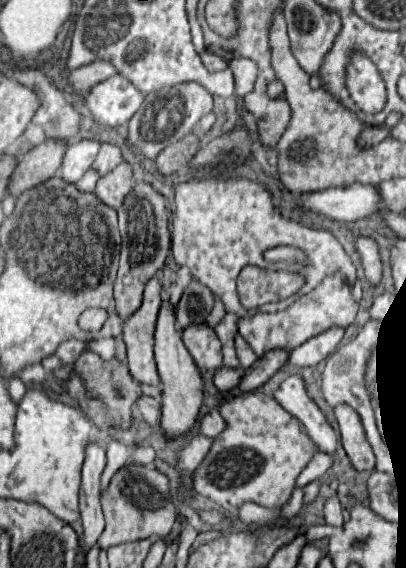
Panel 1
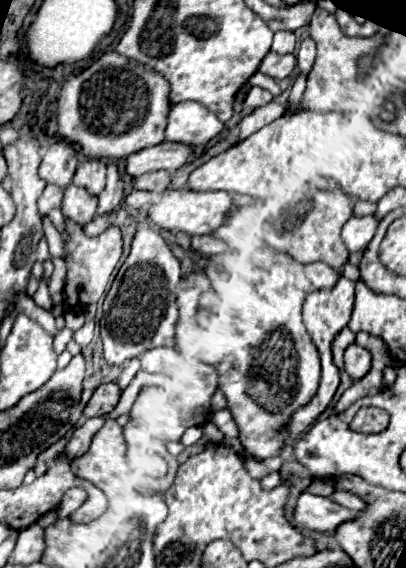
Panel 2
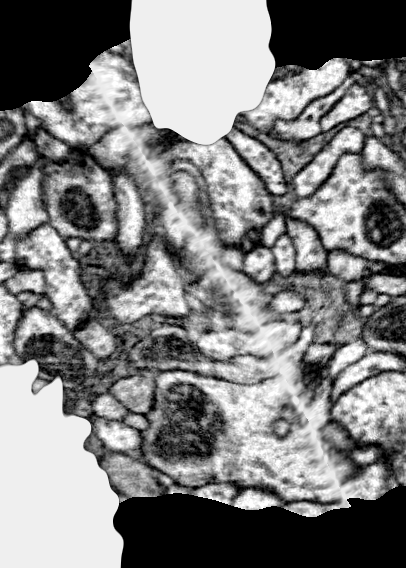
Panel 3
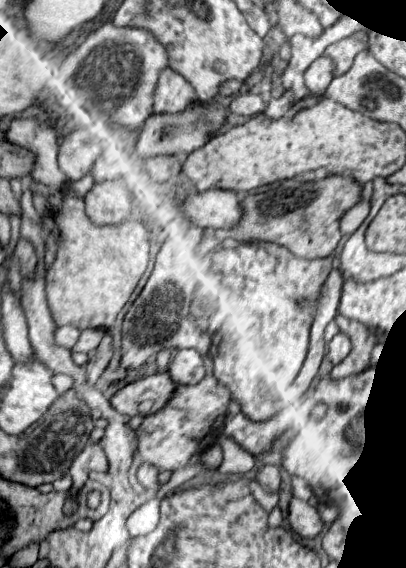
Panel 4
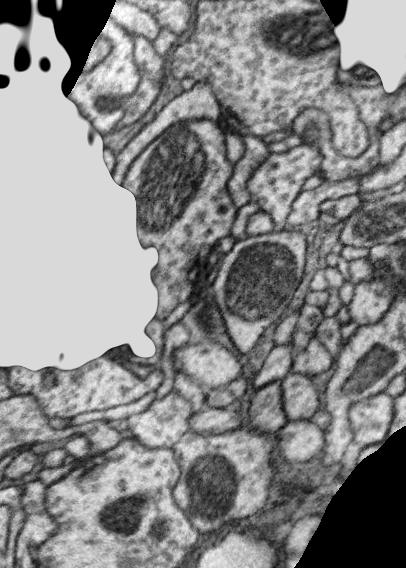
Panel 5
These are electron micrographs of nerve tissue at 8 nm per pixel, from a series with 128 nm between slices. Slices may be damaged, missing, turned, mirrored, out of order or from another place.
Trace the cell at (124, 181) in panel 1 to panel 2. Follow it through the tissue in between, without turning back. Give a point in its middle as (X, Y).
(79, 206)

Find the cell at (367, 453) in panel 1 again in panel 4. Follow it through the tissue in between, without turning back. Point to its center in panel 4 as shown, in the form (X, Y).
(303, 519)

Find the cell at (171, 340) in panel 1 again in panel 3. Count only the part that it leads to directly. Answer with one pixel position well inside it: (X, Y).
(285, 301)

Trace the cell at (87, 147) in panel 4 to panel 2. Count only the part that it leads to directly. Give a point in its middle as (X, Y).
(60, 163)

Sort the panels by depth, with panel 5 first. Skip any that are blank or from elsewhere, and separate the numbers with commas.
5, 2, 4, 3, 1

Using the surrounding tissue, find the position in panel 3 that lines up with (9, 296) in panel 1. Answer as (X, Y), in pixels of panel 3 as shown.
(243, 485)

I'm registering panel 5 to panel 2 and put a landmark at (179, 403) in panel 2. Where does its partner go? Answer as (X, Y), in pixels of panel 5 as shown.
(266, 165)

